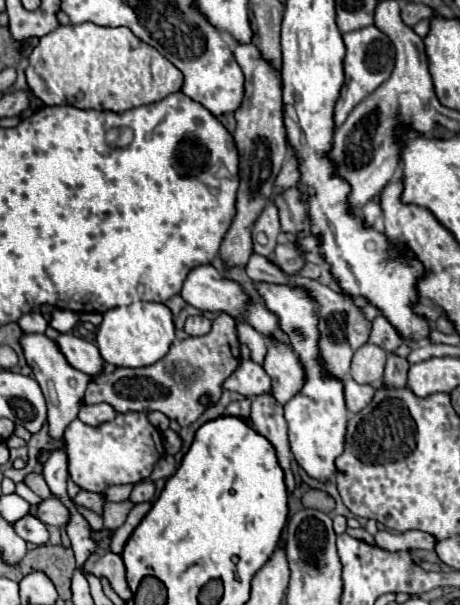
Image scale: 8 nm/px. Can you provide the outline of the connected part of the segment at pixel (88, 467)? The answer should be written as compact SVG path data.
M142 412L116 414L114 420L100 426L88 426L80 420L74 420L68 426L68 436L64 432L66 454L68 454L68 472L70 478L90 492L102 494L108 486L116 484L136 484L148 478L154 470L154 464L164 454L162 434L150 424Z

